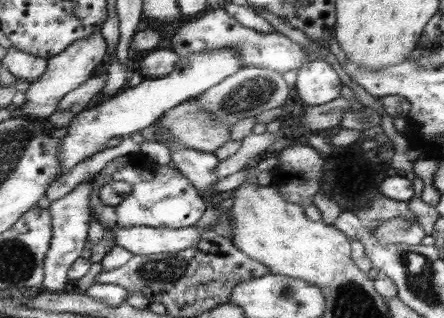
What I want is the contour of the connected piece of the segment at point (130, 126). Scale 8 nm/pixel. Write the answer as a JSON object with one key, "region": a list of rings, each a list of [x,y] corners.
{"region":[[[233,47],[213,49],[210,53],[193,53],[185,59],[179,59],[170,75],[156,79],[144,78],[134,87],[126,85],[115,96],[107,97],[106,101],[86,108],[73,117],[67,127],[68,133],[62,137],[59,149],[63,158],[63,169],[60,175],[70,172],[81,161],[104,149],[106,142],[112,137],[129,136],[150,127],[172,108],[200,96],[242,67],[243,61],[239,60],[239,53],[235,53]]]}

